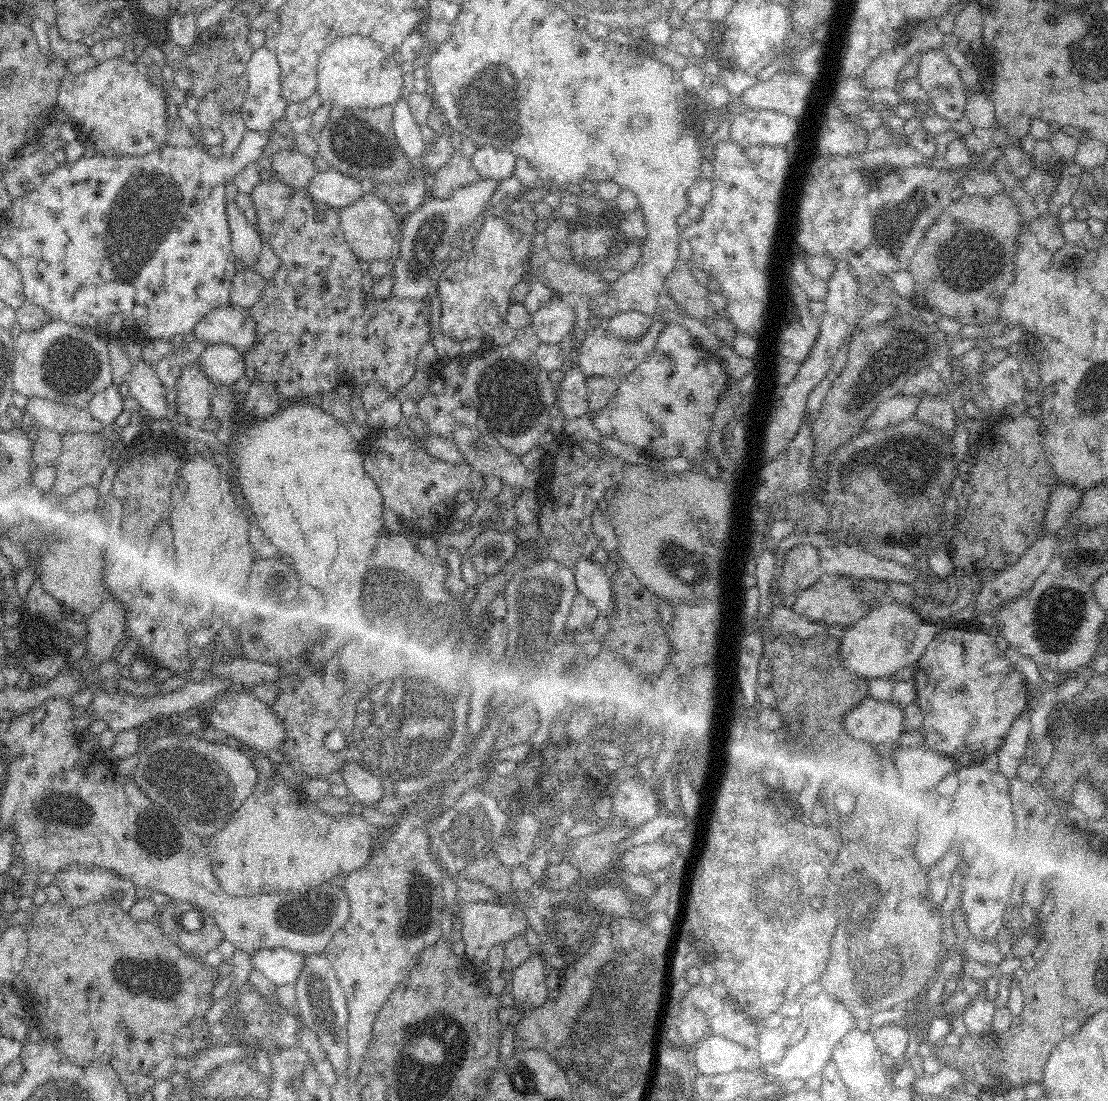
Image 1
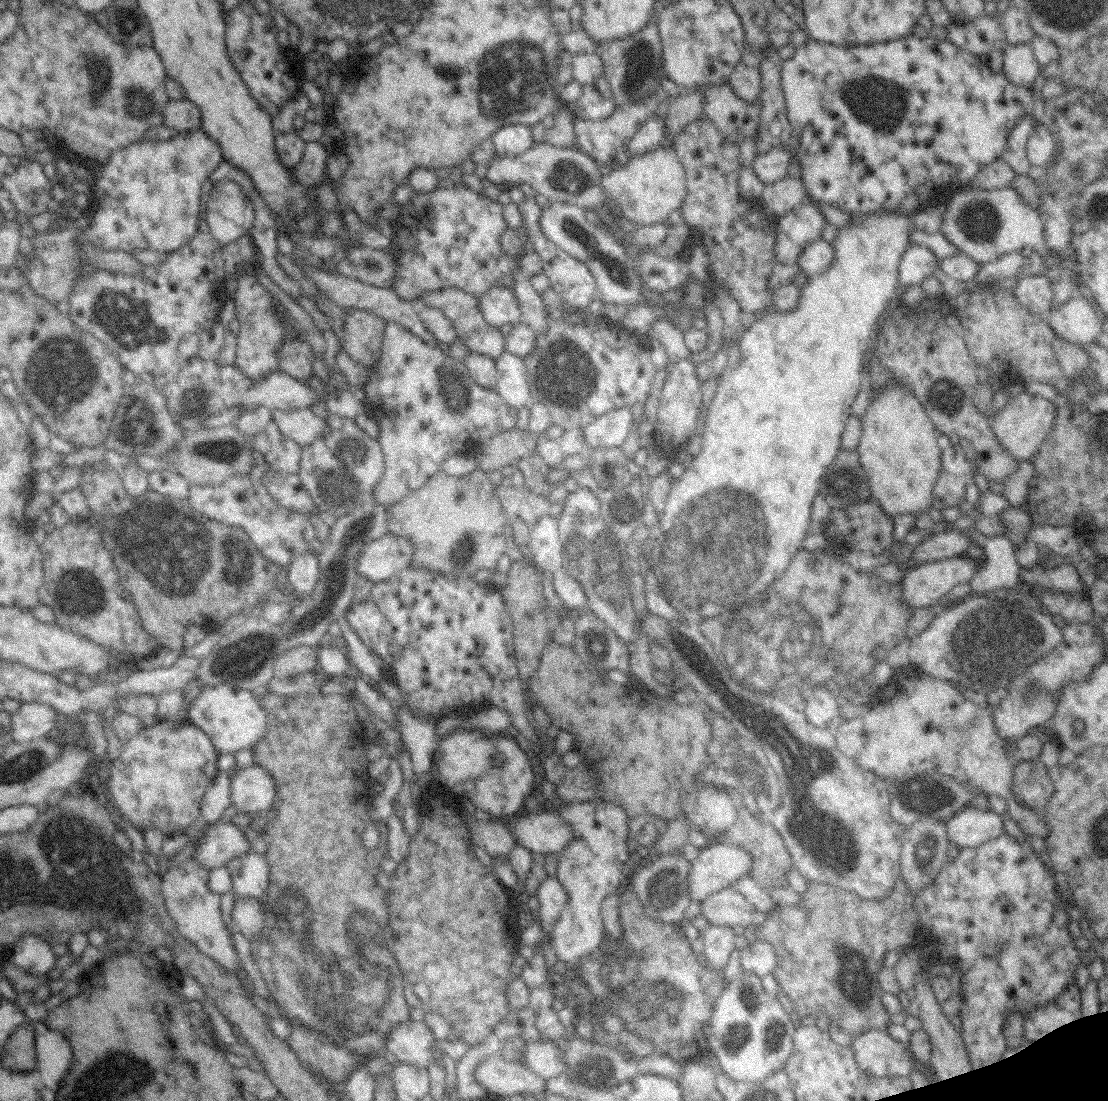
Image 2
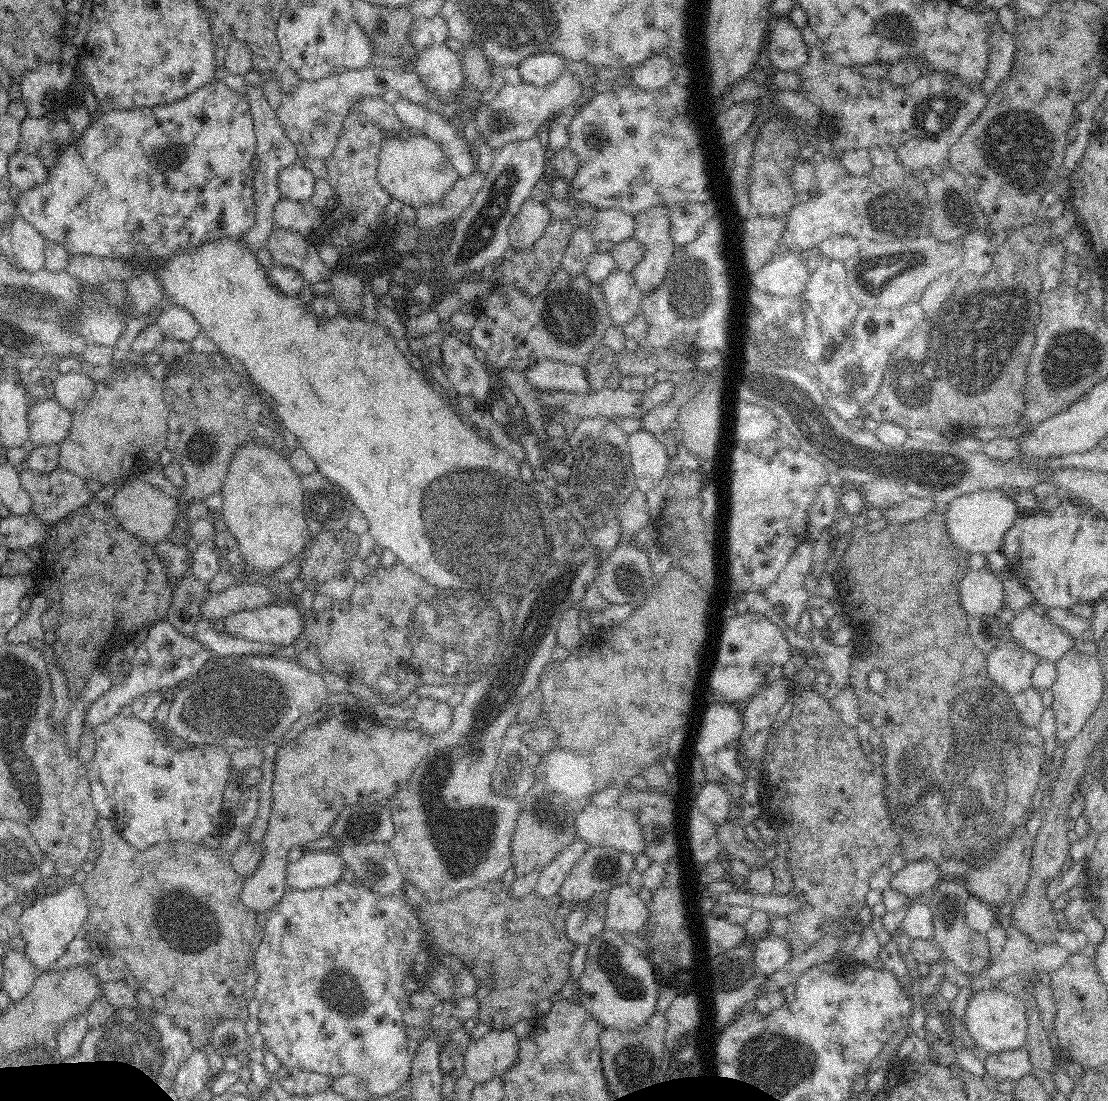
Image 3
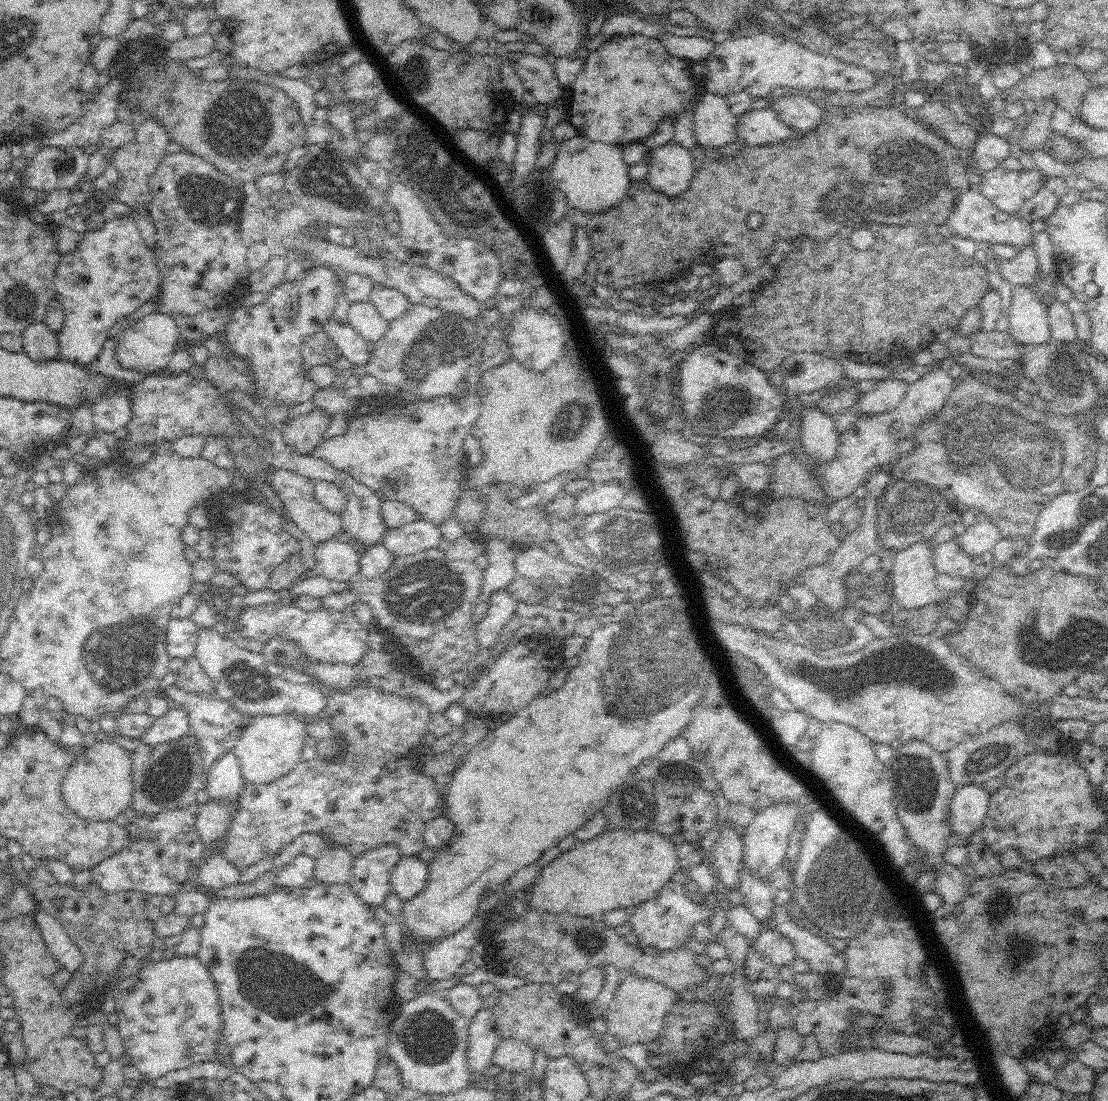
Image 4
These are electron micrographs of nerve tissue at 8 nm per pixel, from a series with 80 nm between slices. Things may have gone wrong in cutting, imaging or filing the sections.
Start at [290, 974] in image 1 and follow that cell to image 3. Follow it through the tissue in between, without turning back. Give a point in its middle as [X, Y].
[317, 869]

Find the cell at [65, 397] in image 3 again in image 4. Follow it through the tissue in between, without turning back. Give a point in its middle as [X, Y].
[510, 1053]

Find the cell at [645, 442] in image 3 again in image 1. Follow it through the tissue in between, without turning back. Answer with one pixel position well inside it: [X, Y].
[593, 582]

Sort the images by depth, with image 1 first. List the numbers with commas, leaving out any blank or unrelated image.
1, 4, 2, 3

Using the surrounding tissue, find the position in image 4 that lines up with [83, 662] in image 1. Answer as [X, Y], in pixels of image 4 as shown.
[726, 1000]

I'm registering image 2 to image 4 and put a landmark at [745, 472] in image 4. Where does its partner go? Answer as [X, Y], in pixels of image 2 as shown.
[567, 755]

